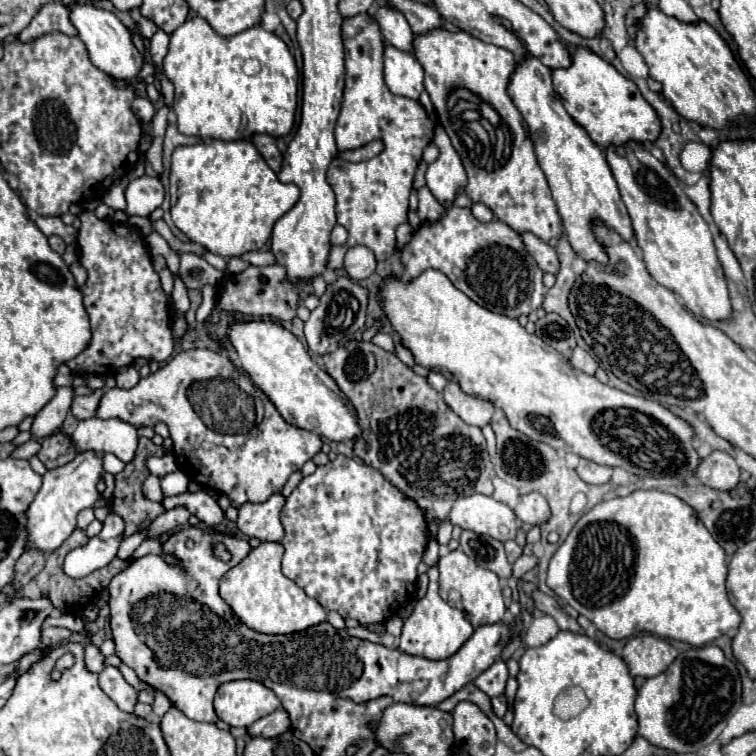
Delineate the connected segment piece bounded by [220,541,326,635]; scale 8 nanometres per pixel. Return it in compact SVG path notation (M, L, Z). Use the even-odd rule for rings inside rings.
M262 541L220 581L220 597L232 607L240 621L244 621L250 629L258 633L300 633L308 627L326 621L324 607L316 599L308 597L302 587L282 575L282 555L282 543Z

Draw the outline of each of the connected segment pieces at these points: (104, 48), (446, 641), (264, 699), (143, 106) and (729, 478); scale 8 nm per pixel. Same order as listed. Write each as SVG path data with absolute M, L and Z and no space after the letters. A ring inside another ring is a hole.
M76 3L70 9L72 9L72 13L70 13L72 23L76 25L76 29L80 33L80 39L84 41L92 63L114 79L130 81L130 79L138 77L146 59L136 49L136 45L132 41L132 33L124 27L124 23L114 13L110 13L106 9L100 9L96 5L90 5L90 3Z
M436 567L428 569L428 577L430 577L430 585L426 595L414 603L414 611L404 621L402 635L400 635L400 651L408 655L426 657L426 659L448 659L470 639L470 635L474 633L474 627L464 615L464 611L452 607L448 601L440 597Z
M230 681L220 685L214 699L216 715L230 727L250 727L254 721L274 713L280 699L258 681Z
M136 97L132 103L132 111L136 113L136 117L144 123L150 123L154 117L154 105L150 103L148 97Z
M712 451L712 455L702 459L700 467L696 469L696 477L712 489L730 491L740 481L740 467L732 455L724 451Z

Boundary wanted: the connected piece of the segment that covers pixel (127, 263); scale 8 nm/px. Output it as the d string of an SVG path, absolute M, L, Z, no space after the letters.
M84 211L80 221L80 263L88 273L88 281L80 291L90 317L92 339L88 347L66 361L66 365L76 375L94 373L114 377L118 369L132 365L136 359L164 363L174 351L168 295L162 291L160 277L152 267L142 235L132 225L100 219L94 211Z

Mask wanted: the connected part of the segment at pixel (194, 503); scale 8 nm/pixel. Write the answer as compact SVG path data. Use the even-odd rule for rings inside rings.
M204 489L194 491L194 493L184 491L184 493L174 495L174 497L164 497L162 505L166 509L186 507L192 515L196 515L208 527L214 527L214 525L218 525L224 519L224 511L218 507L216 499L212 495L208 495Z

